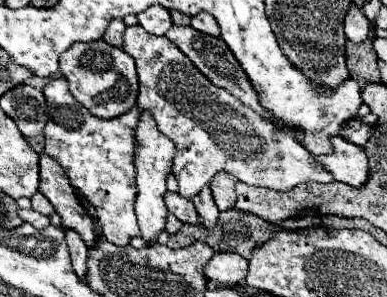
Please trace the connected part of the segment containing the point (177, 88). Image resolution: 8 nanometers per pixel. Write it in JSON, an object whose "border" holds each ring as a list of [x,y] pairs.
{"border":[[[140,25],[126,27],[124,31],[124,45],[122,49],[136,61],[136,71],[140,79],[140,93],[138,93],[138,109],[148,111],[156,127],[162,135],[166,135],[176,145],[176,155],[172,163],[172,173],[178,181],[178,193],[186,199],[192,199],[202,191],[204,185],[212,181],[212,177],[220,171],[234,175],[238,181],[246,185],[268,187],[274,191],[290,191],[300,183],[316,181],[316,183],[332,183],[334,175],[322,167],[302,145],[296,143],[294,137],[282,137],[282,133],[274,133],[274,125],[258,115],[254,109],[246,107],[234,95],[224,89],[212,85],[194,65],[192,61],[180,53],[178,47],[172,45],[166,37],[156,37],[146,33]]]}

